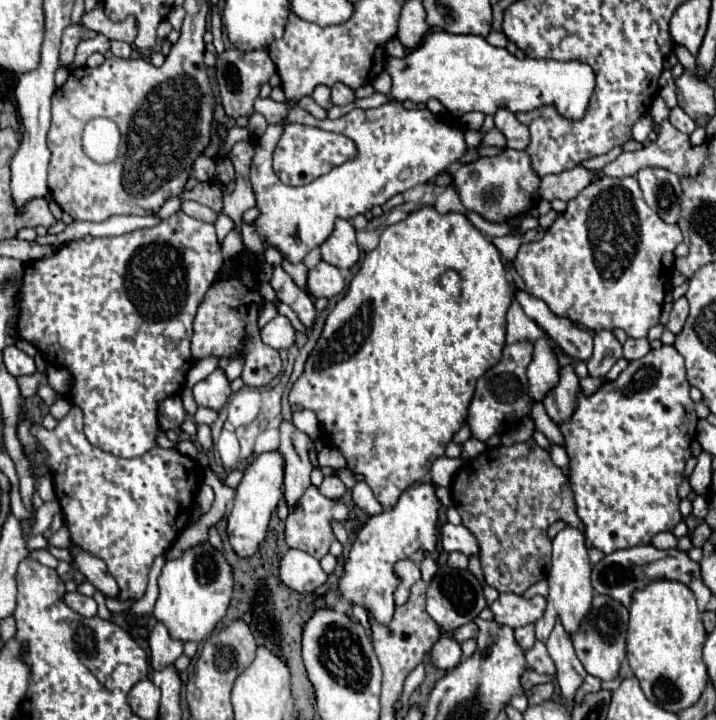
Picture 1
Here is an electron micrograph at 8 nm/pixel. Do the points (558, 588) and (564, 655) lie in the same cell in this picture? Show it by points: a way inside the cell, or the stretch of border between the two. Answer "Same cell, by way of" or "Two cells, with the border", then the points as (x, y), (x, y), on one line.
Two cells, with the border (546, 643), (558, 621), (560, 621), (565, 632), (571, 637)

